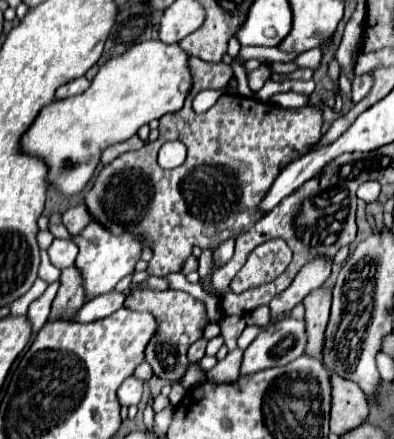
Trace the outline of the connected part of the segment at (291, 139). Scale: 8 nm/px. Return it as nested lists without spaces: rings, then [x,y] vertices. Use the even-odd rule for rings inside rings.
[[[190,57],[192,69],[192,91],[186,97],[184,109],[160,119],[160,139],[154,143],[146,143],[138,151],[128,151],[104,165],[94,179],[92,189],[84,195],[84,205],[94,221],[100,221],[110,233],[122,233],[124,229],[132,229],[144,245],[152,247],[154,257],[148,263],[150,277],[166,277],[168,273],[180,273],[184,261],[192,255],[192,247],[216,249],[220,241],[228,241],[228,237],[238,237],[248,231],[260,217],[258,203],[264,199],[272,181],[278,173],[290,165],[292,161],[304,157],[322,137],[322,115],[312,107],[302,107],[296,113],[272,103],[260,103],[256,99],[246,99],[240,95],[224,93],[214,107],[206,113],[194,113],[192,99],[196,93],[204,89],[214,89],[214,75],[226,75],[226,63],[206,63],[198,61],[198,57]],[[178,139],[186,145],[188,157],[176,169],[162,169],[156,161],[158,149],[164,141]]]

